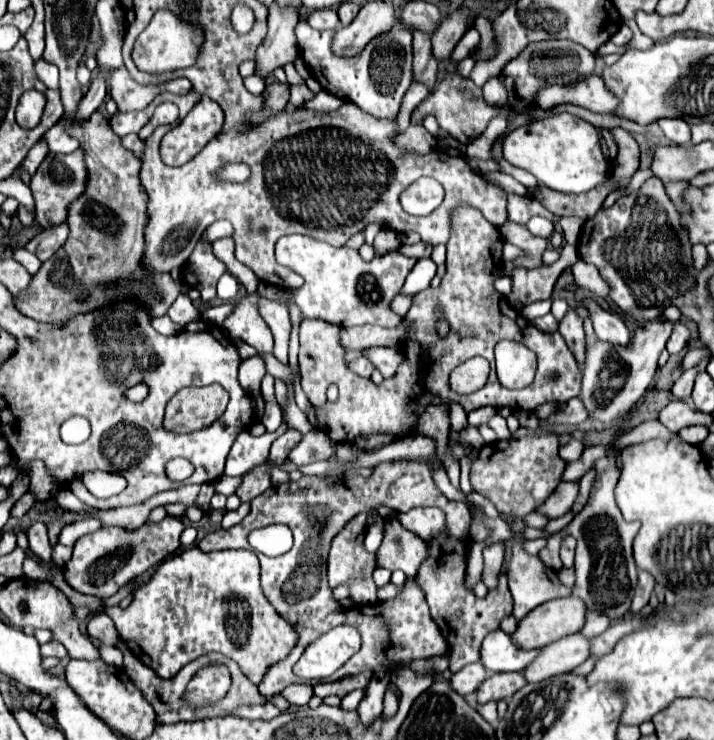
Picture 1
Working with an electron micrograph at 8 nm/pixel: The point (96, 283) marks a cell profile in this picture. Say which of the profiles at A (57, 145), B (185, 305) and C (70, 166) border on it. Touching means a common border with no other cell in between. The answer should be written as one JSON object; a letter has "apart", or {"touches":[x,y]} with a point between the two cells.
{"A":{"touches":[72,136]},"B":{"touches":[173,303]},"C":{"touches":[80,192]}}

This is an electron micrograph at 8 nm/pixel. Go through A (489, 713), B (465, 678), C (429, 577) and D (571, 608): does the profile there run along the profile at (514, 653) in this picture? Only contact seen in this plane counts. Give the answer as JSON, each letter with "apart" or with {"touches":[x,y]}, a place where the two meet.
{"A":"apart","B":{"touches":[483,666]},"C":{"touches":[483,640]},"D":{"touches":[521,648]}}

